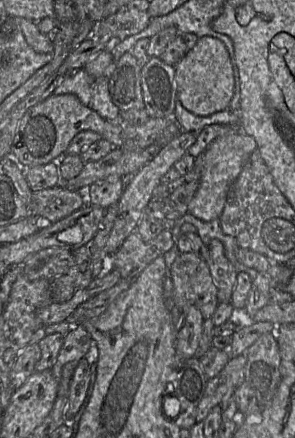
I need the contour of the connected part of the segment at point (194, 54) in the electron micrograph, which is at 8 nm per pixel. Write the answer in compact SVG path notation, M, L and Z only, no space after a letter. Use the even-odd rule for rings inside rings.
M211 36L198 38L192 49L174 66L177 99L197 116L209 116L229 108L234 95L234 68L223 42Z

